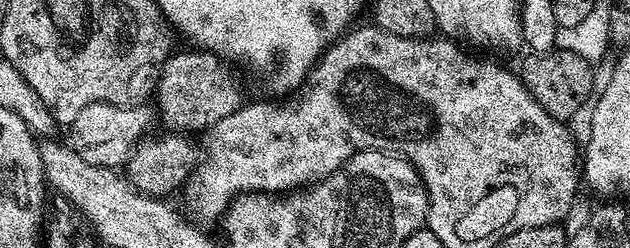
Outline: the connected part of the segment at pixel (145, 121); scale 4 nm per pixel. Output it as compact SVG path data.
M102 102L101 104L89 105L70 125L71 141L69 141L69 146L85 164L90 166L122 167L125 155L130 156L134 153L136 147L148 137L146 134L147 129L151 126L151 118L153 122L153 110L147 104L109 106Z

